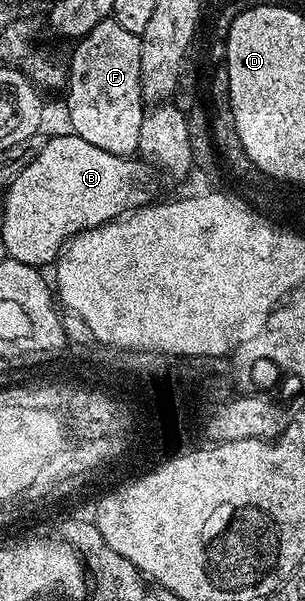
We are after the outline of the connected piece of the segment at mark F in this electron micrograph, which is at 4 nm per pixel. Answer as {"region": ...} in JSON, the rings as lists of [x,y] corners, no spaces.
{"region":[[[113,18],[102,21],[75,44],[72,59],[67,60],[68,123],[71,134],[106,149],[106,153],[135,156],[140,150],[138,136],[142,133],[142,121],[146,114],[146,100],[140,88],[140,36],[122,29]]]}

